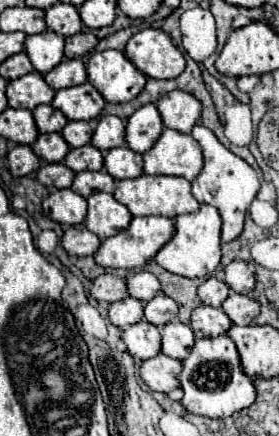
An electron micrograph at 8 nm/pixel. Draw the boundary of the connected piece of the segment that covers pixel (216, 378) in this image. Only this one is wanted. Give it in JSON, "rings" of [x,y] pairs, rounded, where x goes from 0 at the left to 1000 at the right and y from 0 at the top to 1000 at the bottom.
{"rings":[[[806,766],[778,775],[706,780],[677,821],[656,830],[656,853],[642,872],[649,872],[649,890],[663,894],[649,927],[685,950],[720,950],[742,959],[814,959],[900,931],[914,917],[907,872],[864,849],[857,807],[835,780]]]}

